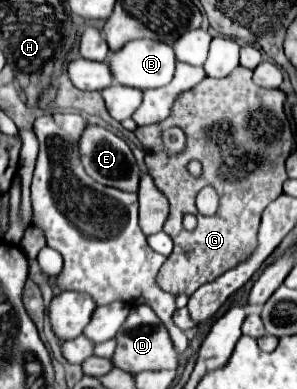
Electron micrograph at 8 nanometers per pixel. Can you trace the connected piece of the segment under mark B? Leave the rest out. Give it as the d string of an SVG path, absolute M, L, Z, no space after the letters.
M133 40L123 46L123 50L115 50L109 54L107 64L113 74L113 84L121 86L131 86L137 90L149 90L149 88L159 88L171 82L173 72L175 72L175 54L173 48L165 42L153 42L153 40Z

